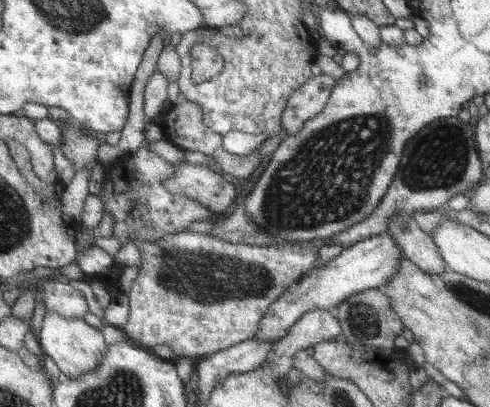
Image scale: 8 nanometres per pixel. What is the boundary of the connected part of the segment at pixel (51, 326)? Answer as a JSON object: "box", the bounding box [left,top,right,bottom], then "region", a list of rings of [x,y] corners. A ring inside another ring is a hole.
{"box":[39,312,105,377],"region":[[[47,312],[43,322],[41,322],[41,332],[39,332],[39,344],[41,353],[51,356],[56,362],[62,375],[67,377],[79,377],[81,373],[87,373],[95,367],[99,367],[105,351],[105,341],[102,332],[87,324],[83,318],[64,318],[57,312]]]}

